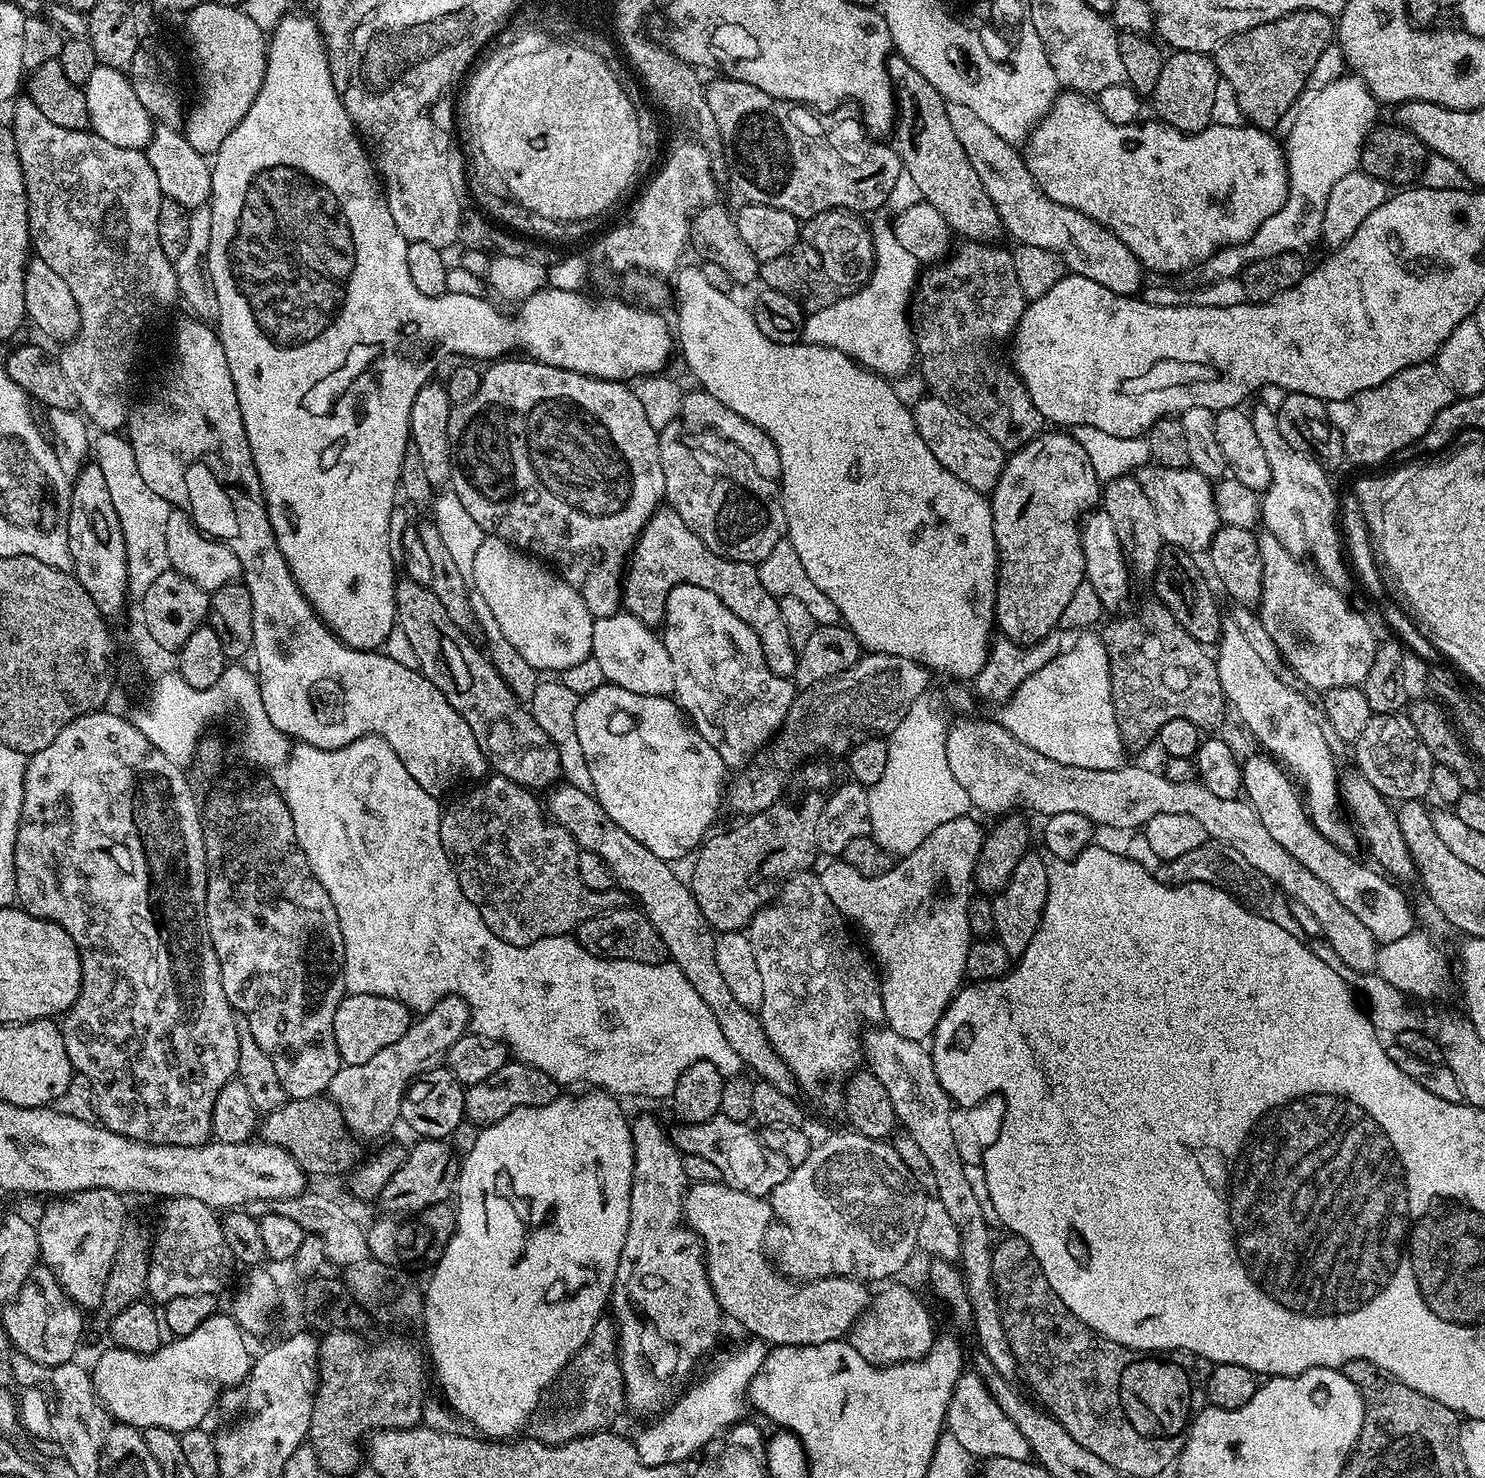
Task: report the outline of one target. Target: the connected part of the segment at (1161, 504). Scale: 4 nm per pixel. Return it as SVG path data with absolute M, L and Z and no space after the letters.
M1149 462L1136 469L1134 477L1150 498L1154 514L1158 514L1160 539L1165 545L1193 554L1203 553L1212 545L1213 534L1222 527L1222 517L1218 514L1213 500L1214 484L1209 477L1191 466L1164 468L1155 462Z

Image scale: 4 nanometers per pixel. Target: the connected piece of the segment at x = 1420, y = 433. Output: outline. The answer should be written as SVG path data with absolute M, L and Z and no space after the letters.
M1435 363L1415 364L1409 368L1403 368L1394 378L1374 386L1370 390L1362 390L1345 400L1329 400L1328 417L1330 422L1340 431L1344 455L1349 461L1356 464L1380 464L1383 460L1391 458L1395 452L1400 452L1403 448L1415 445L1430 430L1430 422L1448 407L1454 399L1452 387L1442 378L1440 371L1436 369Z

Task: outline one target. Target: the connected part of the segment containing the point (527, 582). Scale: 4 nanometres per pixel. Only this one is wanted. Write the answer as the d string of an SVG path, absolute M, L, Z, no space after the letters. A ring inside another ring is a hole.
M485 535L482 546L478 546L474 553L471 583L474 585L475 595L486 598L486 606L490 606L490 611L494 613L498 630L502 630L506 642L510 642L510 646L514 646L514 650L518 650L518 654L522 654L522 658L526 658L526 662L530 662L537 673L559 674L591 657L594 618L586 602L582 602L582 594L578 594L578 590L566 583L563 576L545 566L539 559L520 551L513 544L507 544L502 538Z

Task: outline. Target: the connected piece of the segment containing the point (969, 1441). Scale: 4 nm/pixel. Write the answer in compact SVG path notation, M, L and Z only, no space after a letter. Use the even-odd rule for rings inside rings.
M974 1370L963 1373L956 1383L945 1420L947 1431L958 1438L964 1448L974 1458L990 1457L1015 1458L1018 1461L1029 1459L1029 1444L1022 1437L1018 1426L1009 1420L1004 1410L989 1393L988 1385L982 1375Z

